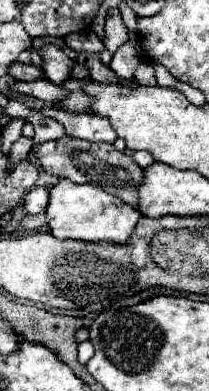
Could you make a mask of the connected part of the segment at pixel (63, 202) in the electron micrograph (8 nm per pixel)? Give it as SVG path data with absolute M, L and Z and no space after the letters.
M59 179L49 187L49 203L45 209L47 225L51 235L57 239L81 239L81 241L111 241L111 243L127 243L133 227L137 225L141 213L123 203L117 195L111 195L95 185L79 185L69 179Z

